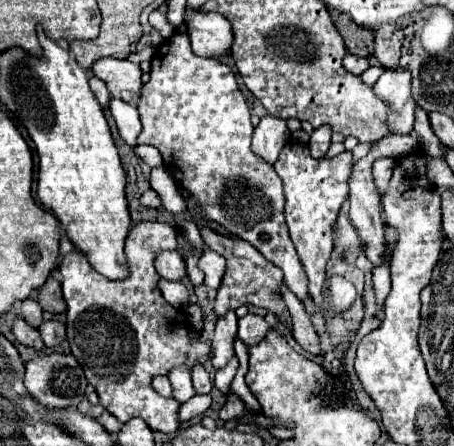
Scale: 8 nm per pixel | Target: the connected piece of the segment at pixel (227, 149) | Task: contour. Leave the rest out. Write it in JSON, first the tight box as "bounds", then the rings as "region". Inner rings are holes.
{"bounds":[137,33,307,297],"region":[[[185,33],[171,35],[161,43],[151,59],[151,79],[143,85],[139,115],[143,129],[137,137],[137,143],[149,143],[157,147],[163,155],[163,167],[169,167],[169,173],[177,185],[189,193],[199,203],[199,215],[207,221],[223,225],[231,235],[251,243],[267,261],[277,265],[283,271],[285,285],[299,297],[307,297],[307,275],[299,263],[295,247],[289,239],[285,225],[285,193],[283,181],[273,171],[273,165],[263,161],[251,151],[251,115],[245,97],[239,91],[233,71],[215,57],[199,57],[189,47],[189,37]]]}

